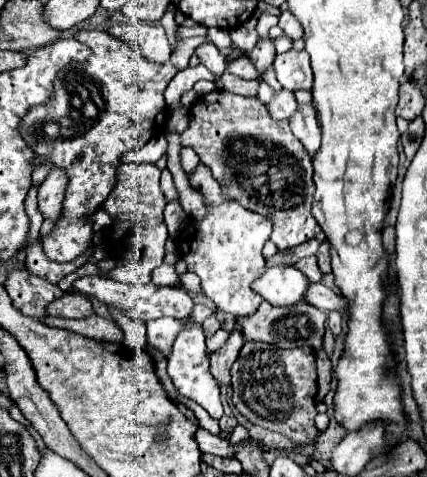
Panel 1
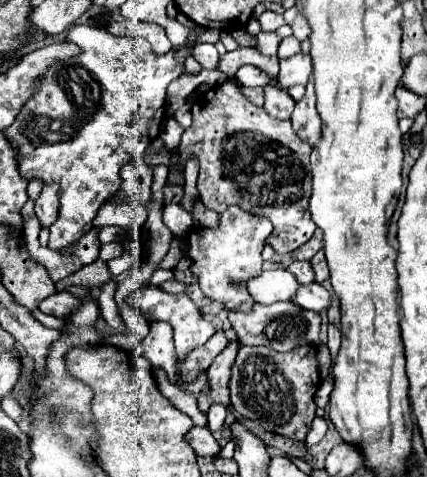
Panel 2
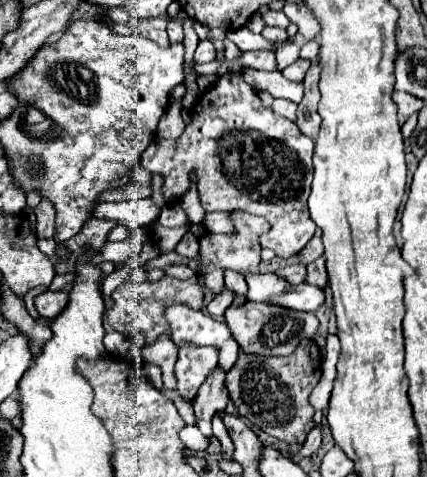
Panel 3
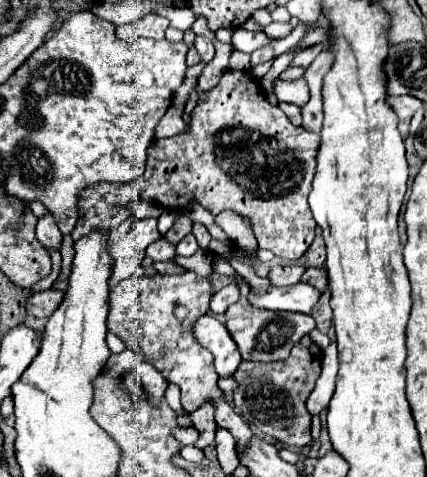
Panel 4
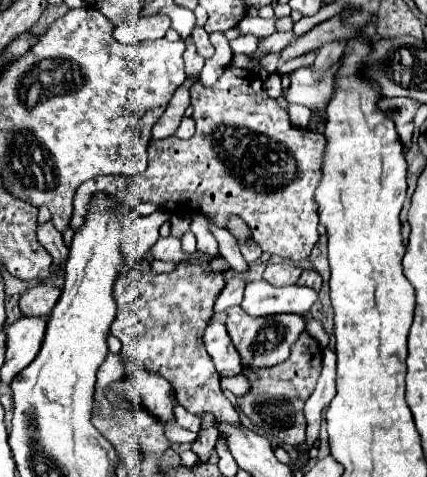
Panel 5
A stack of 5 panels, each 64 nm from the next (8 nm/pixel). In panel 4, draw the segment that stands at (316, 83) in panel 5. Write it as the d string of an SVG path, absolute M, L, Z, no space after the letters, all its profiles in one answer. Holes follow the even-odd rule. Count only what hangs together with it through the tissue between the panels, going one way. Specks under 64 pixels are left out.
M298 78L292 82L276 80L274 94L278 96L280 102L290 102L296 106L304 106L310 100L310 90L308 90L308 84L304 78Z

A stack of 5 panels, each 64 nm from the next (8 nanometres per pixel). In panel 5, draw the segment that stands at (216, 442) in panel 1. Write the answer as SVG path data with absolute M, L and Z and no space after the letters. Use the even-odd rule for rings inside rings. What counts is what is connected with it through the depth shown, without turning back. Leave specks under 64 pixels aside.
M168 424L166 426L166 438L174 444L184 444L184 442L194 442L196 440L196 434L190 432L190 430L184 430L180 428L178 424Z

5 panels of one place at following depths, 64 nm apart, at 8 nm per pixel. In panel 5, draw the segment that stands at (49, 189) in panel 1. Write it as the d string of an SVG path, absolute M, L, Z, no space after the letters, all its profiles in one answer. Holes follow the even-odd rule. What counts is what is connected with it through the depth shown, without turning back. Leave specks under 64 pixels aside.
M52 222L38 226L38 242L52 256L52 266L56 268L56 276L62 276L62 264L68 258L68 248L62 242L62 234L56 228L52 228Z

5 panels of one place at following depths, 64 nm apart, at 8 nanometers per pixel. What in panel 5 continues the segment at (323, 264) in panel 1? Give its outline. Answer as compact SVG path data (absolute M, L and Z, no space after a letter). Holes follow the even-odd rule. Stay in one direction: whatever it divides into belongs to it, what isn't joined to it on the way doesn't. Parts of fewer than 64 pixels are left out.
M304 270L302 274L300 274L300 278L298 278L298 282L296 282L298 286L308 286L308 288L312 288L312 290L320 290L320 286L322 286L322 276L318 274L318 272L314 272L314 270Z

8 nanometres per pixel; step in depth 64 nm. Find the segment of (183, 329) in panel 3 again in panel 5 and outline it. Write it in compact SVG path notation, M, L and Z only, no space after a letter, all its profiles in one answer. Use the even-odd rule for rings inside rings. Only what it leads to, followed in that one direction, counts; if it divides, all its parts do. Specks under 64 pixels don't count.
M212 320L206 328L204 342L220 376L236 376L240 372L240 356L226 332L226 326Z

